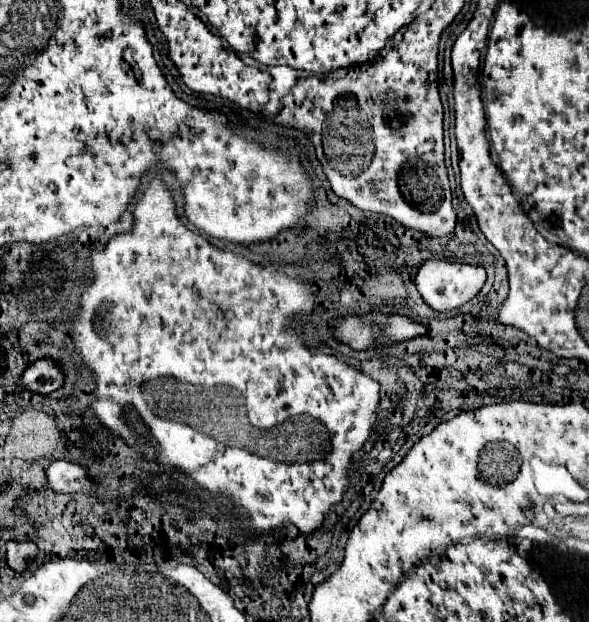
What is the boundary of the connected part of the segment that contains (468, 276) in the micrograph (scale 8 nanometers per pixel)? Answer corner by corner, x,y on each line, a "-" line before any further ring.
427,259
425,263
421,263
417,277
415,277
415,285
417,285
421,297
435,311
447,311
447,309
461,307
463,303
467,303
469,299
473,299
481,291
483,283
485,283
485,269
483,267
449,263
449,261
441,261
441,259

